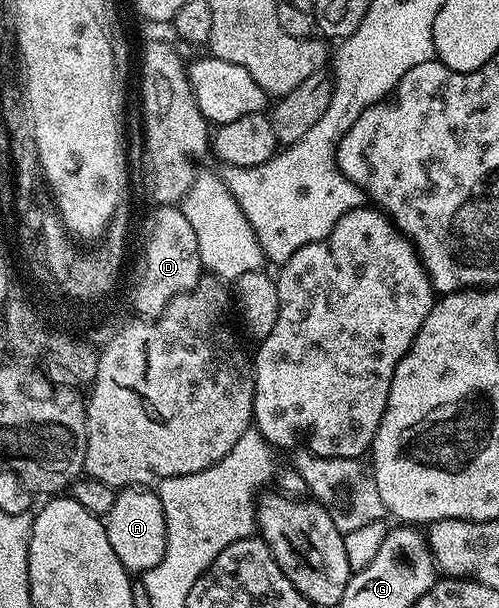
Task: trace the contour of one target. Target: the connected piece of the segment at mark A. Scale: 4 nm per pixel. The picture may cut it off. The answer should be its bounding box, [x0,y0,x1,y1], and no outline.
[104,487,166,574]

